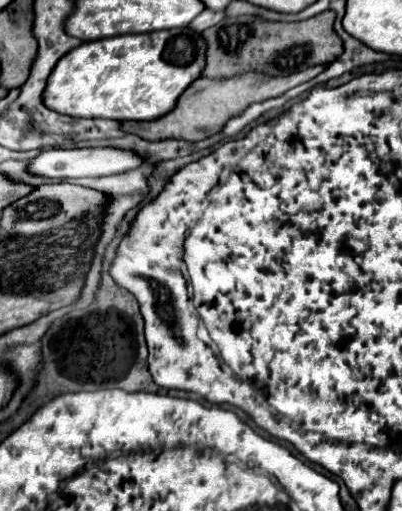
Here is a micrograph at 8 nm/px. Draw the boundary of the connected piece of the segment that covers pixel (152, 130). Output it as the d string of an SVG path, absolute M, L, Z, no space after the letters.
M325 66L307 68L305 72L295 72L295 74L289 74L289 76L283 76L283 78L269 78L269 76L259 76L259 74L253 74L253 72L245 74L245 76L235 76L235 80L205 80L205 78L197 78L193 84L189 84L185 88L185 92L179 96L175 108L169 114L165 114L165 116L161 116L157 120L149 120L149 122L123 122L121 130L129 132L129 134L137 134L143 140L175 138L175 140L197 142L197 140L203 140L203 138L207 138L211 134L217 134L231 116L239 114L249 104L281 96L289 88L299 86L299 84L315 78L319 72L323 72L323 68Z

